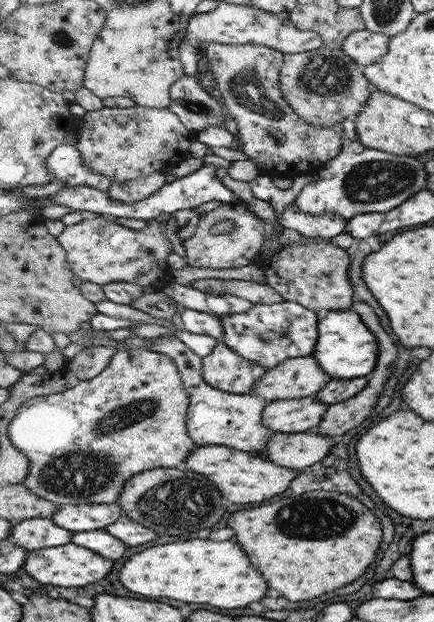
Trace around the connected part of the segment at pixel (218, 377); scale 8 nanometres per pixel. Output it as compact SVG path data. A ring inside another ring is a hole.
M221 341L203 359L203 376L209 385L227 393L249 394L261 381L265 367L241 357Z

